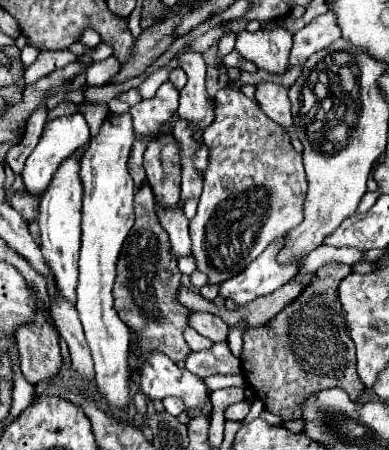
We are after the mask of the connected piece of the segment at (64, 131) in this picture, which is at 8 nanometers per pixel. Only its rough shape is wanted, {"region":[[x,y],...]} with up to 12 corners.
{"region":[[80,112],[46,122],[22,170],[24,188],[46,190],[62,160],[86,146]]}

